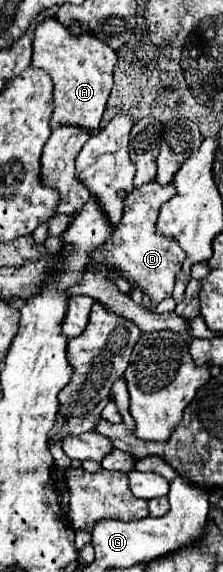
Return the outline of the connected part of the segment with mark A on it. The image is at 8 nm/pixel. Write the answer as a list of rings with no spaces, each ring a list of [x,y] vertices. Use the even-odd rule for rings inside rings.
[[[45,18],[35,28],[31,64],[49,72],[55,84],[55,110],[51,118],[51,128],[59,124],[73,124],[89,128],[91,132],[99,128],[105,102],[113,86],[113,68],[117,64],[117,52],[113,48],[107,48],[107,44],[97,40],[97,36],[89,34],[91,32],[73,34],[71,28],[61,24],[57,18]]]

